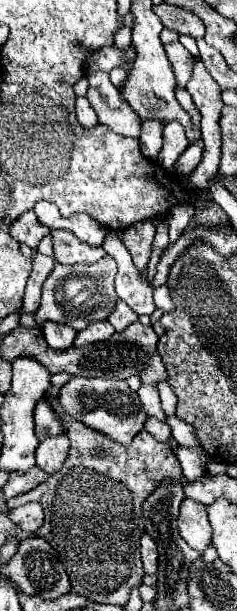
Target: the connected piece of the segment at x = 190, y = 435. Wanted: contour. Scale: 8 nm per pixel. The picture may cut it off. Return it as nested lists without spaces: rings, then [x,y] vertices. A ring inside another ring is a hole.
[[[171,416],[167,418],[167,424],[171,426],[173,430],[173,438],[179,442],[179,446],[187,446],[187,448],[199,448],[201,450],[201,444],[197,442],[195,438],[195,430],[191,424],[179,420],[177,416]]]

